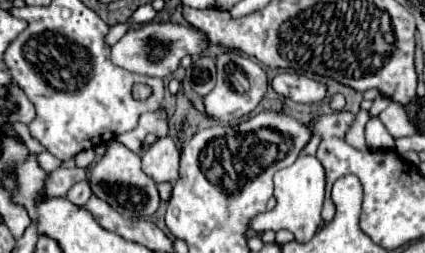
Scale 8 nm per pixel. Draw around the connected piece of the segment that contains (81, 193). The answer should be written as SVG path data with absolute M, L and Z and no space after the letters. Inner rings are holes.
M87 179L79 181L77 185L73 185L69 189L69 193L67 193L67 199L71 203L75 203L75 205L85 205L89 201L89 197L91 197L91 189L89 189L89 181Z

